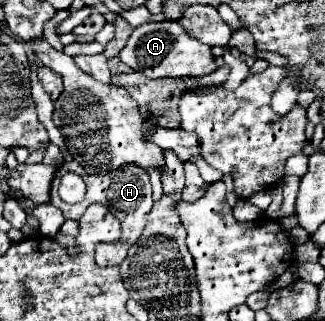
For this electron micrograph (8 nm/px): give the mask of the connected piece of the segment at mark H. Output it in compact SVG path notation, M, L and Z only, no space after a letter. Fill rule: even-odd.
M64 162L58 172L56 172L56 178L52 182L52 204L56 208L60 208L64 212L66 218L70 220L78 220L86 208L92 204L92 202L104 202L108 208L112 208L114 216L124 222L124 230L126 232L132 232L132 238L124 236L122 240L126 242L126 248L132 246L136 242L136 238L140 236L140 232L144 230L144 224L146 224L146 214L152 210L152 186L150 186L150 176L140 170L138 166L124 166L124 168L118 168L118 170L112 170L108 174L100 174L100 176L90 176L90 174L84 174L82 168L76 164L76 162ZM66 172L78 172L84 180L86 180L86 186L88 186L88 192L86 192L86 200L84 202L78 202L78 204L66 204L58 198L58 184L60 184L60 174L66 174Z

